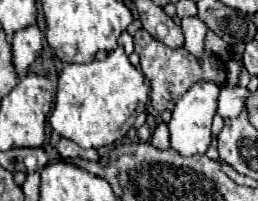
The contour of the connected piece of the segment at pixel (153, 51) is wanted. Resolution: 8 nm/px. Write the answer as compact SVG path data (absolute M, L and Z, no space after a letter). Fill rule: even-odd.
M139 29L133 37L135 37L135 51L141 57L141 71L143 71L145 79L149 79L149 83L151 83L151 105L153 105L153 109L157 113L163 113L165 109L173 109L175 103L179 101L179 97L193 83L211 81L211 83L221 87L227 81L227 65L225 65L225 61L221 61L211 51L205 51L203 59L197 61L197 57L191 55L187 49L183 49L183 47L171 49L171 47L163 45L159 39L153 39L145 29Z

